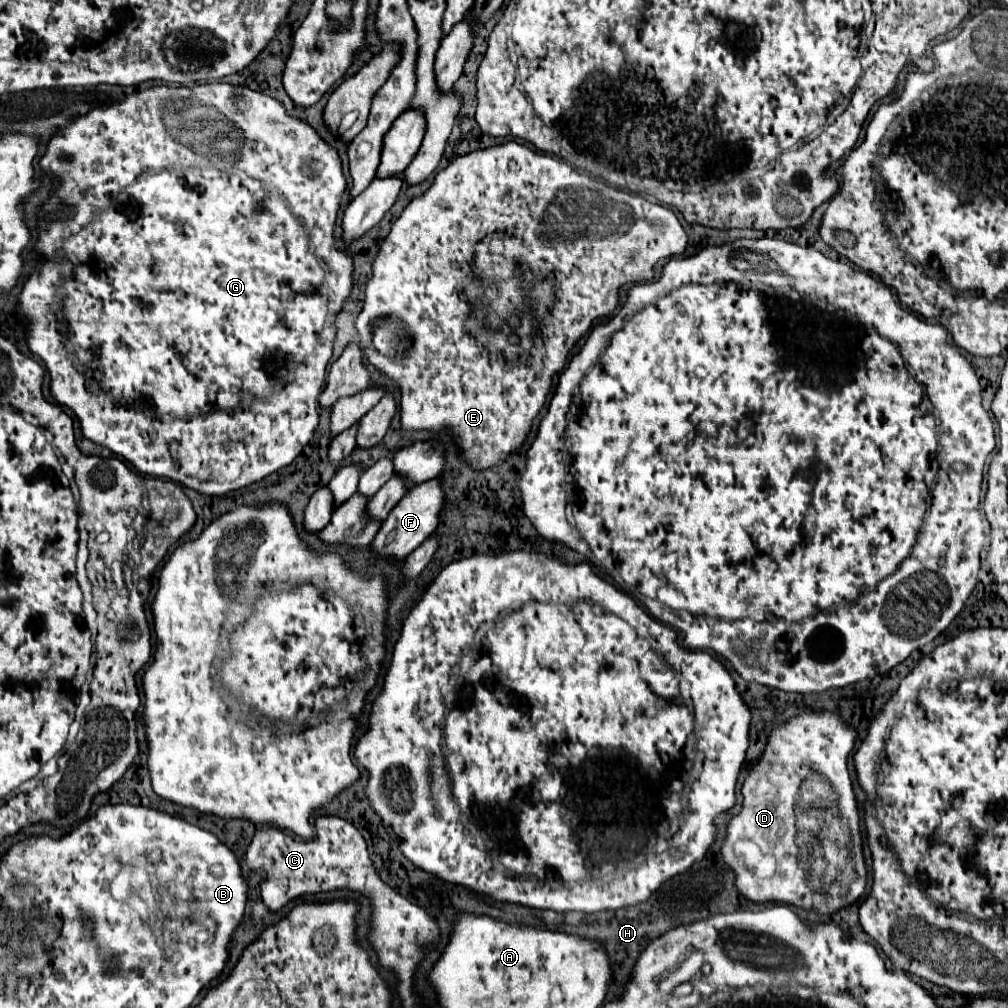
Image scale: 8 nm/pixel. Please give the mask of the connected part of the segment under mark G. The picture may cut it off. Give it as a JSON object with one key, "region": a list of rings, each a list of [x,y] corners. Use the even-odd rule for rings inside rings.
{"region":[[[225,82],[193,84],[189,88],[159,84],[129,94],[109,106],[97,106],[95,110],[89,110],[85,116],[73,116],[65,128],[55,130],[55,134],[47,142],[47,150],[39,166],[51,178],[59,178],[55,188],[49,192],[49,198],[45,200],[41,212],[43,214],[63,212],[67,208],[67,218],[59,218],[53,222],[45,220],[45,216],[39,218],[37,222],[39,238],[35,244],[37,264],[29,272],[21,294],[17,296],[17,314],[21,316],[19,322],[25,330],[25,342],[29,350],[35,356],[39,356],[47,366],[51,396],[77,416],[83,436],[123,456],[141,474],[169,478],[209,496],[225,496],[227,492],[259,482],[265,476],[273,474],[275,470],[291,464],[307,446],[307,442],[313,438],[313,432],[319,426],[319,396],[325,386],[325,368],[331,358],[331,346],[327,342],[321,344],[321,332],[327,322],[327,290],[329,290],[331,330],[335,330],[335,318],[353,290],[353,266],[355,266],[353,254],[335,236],[339,204],[347,188],[347,180],[343,176],[343,166],[337,150],[331,144],[327,144],[311,124],[307,124],[301,118],[289,116],[279,100],[263,92],[251,90],[247,86],[235,86]],[[59,258],[63,262],[69,262],[71,266],[71,278],[61,282],[60,279],[65,278],[60,275],[61,270],[57,263]]]}

